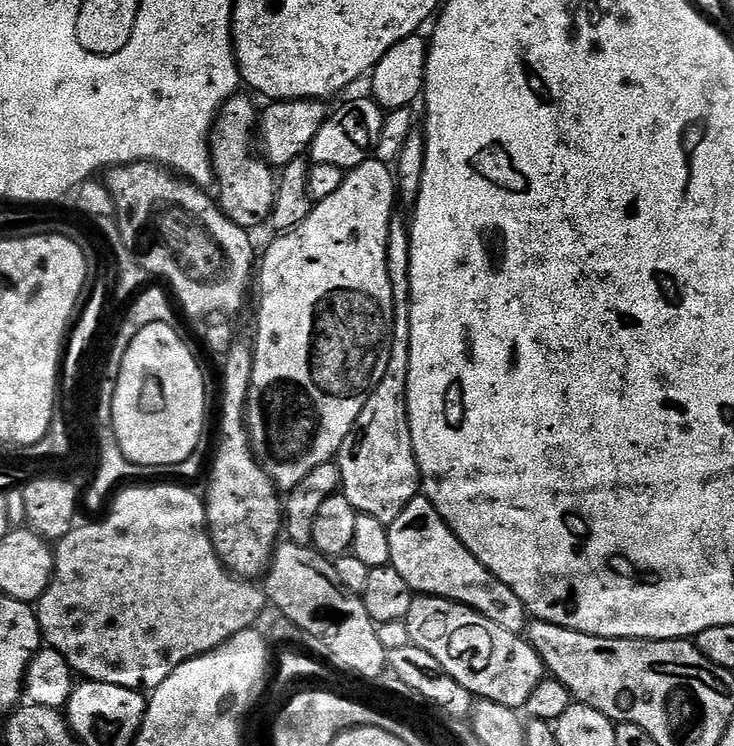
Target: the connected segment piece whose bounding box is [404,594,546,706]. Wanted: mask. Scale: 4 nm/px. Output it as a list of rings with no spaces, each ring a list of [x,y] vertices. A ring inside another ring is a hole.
[[[419,595],[407,611],[404,627],[409,643],[433,655],[446,674],[466,686],[466,690],[476,694],[481,688],[489,700],[499,701],[517,692],[515,703],[527,705],[529,697],[545,679],[542,658],[528,645],[523,635],[490,622],[490,618],[467,608],[465,604],[457,604],[442,596]]]

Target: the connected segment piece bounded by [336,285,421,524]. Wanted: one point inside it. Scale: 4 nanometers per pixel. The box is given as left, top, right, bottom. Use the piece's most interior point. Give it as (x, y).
(379, 476)

